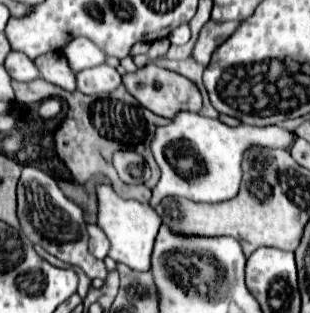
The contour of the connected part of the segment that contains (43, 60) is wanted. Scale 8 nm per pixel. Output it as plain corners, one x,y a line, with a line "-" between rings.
61,51
39,55
33,63
37,65
43,79
47,79
49,83
55,83
67,91
75,91
75,73
67,65
67,59
63,59

